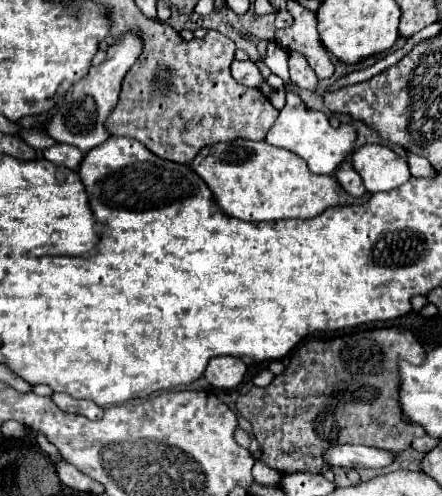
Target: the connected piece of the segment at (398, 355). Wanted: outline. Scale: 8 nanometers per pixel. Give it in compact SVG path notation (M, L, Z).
M372 328L360 330L354 334L340 334L330 340L308 338L300 344L288 358L286 370L274 380L250 392L242 394L236 400L236 410L252 424L256 440L262 448L262 458L268 466L282 474L294 472L312 472L318 474L324 468L330 468L322 460L322 450L330 444L362 444L388 452L404 452L410 448L412 438L424 436L422 428L406 424L398 408L398 362L406 360L420 364L424 360L424 348L414 338L410 330L404 328Z

